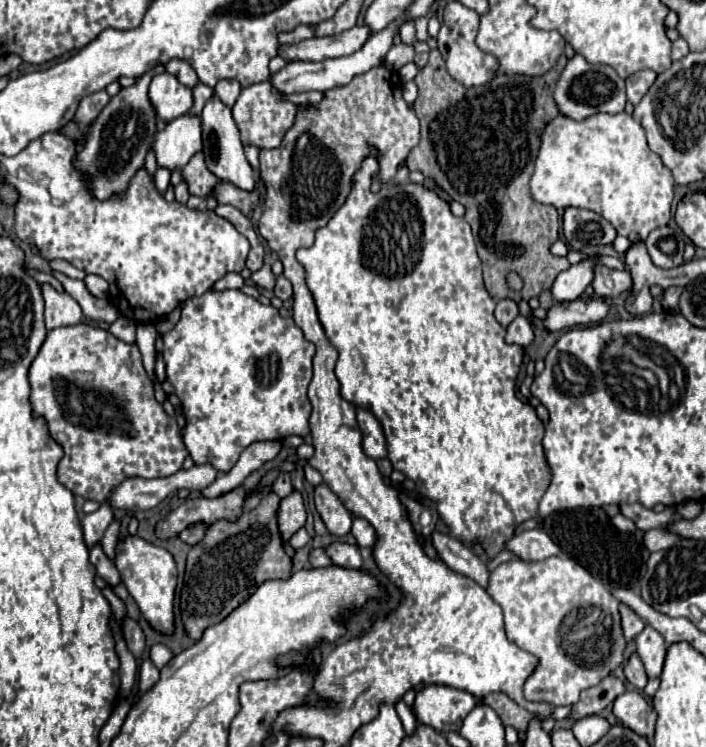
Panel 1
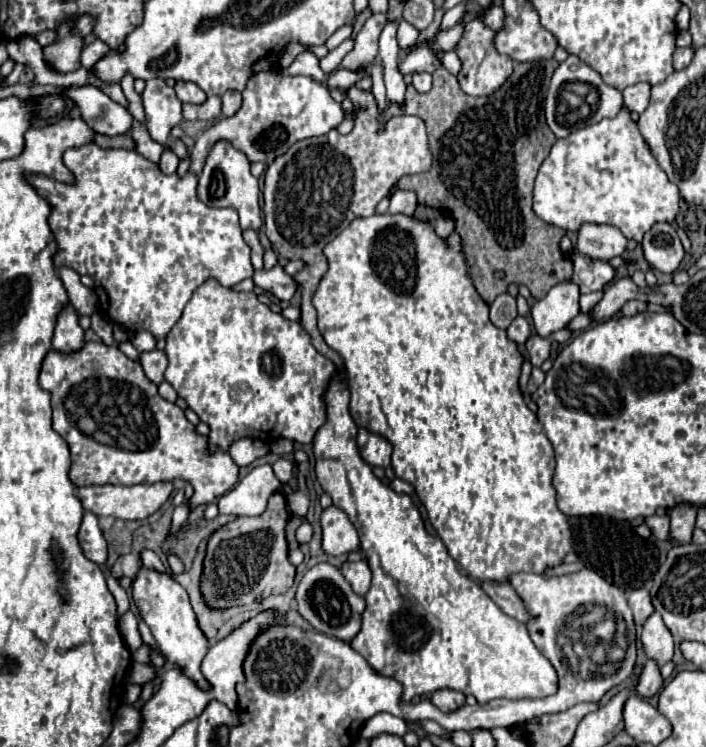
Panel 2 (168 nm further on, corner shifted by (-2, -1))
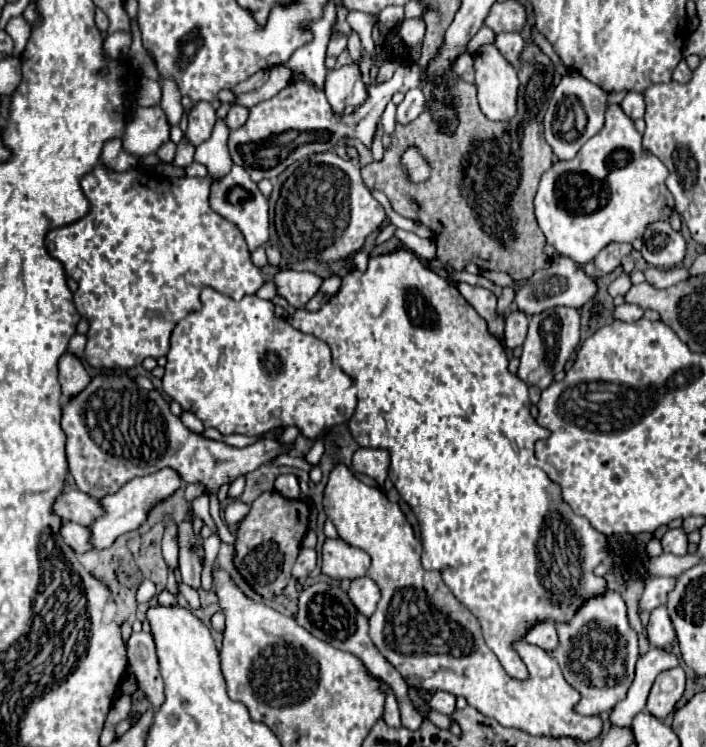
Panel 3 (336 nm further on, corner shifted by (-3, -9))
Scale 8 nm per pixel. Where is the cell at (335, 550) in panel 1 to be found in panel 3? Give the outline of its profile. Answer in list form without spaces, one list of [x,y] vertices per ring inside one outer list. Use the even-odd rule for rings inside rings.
[[[364,576],[364,578],[358,578],[358,580],[354,580],[350,584],[348,596],[350,596],[352,604],[356,606],[356,610],[362,612],[366,618],[370,618],[374,614],[374,610],[376,610],[378,600],[380,600],[380,590],[374,584],[374,580]]]

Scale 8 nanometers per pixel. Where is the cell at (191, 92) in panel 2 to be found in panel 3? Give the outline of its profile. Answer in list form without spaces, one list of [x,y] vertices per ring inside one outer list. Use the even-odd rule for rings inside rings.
[[[198,102],[196,108],[190,110],[188,116],[188,128],[186,128],[186,140],[192,146],[202,144],[204,140],[210,138],[212,128],[216,122],[216,110],[208,102]]]

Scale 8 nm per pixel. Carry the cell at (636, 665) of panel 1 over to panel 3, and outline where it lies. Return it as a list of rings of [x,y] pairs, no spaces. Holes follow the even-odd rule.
[[[682,668],[662,672],[650,690],[646,710],[658,720],[664,720],[668,714],[674,712],[676,702],[682,698],[684,690],[686,690],[686,674]]]

